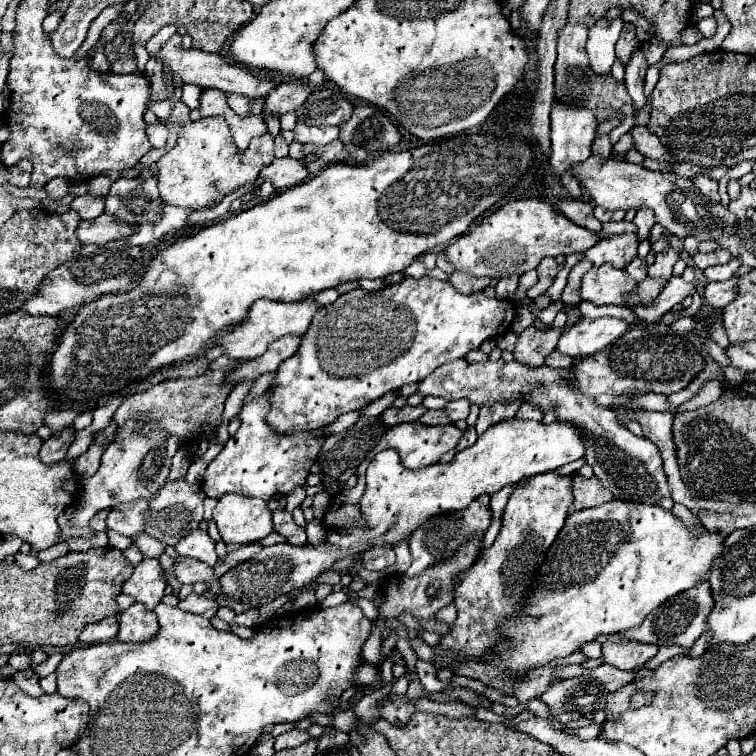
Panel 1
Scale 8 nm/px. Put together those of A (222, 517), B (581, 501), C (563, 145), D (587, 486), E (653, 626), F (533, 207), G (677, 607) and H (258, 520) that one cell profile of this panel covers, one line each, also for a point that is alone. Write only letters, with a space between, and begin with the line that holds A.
A H
B D
C
E G
F

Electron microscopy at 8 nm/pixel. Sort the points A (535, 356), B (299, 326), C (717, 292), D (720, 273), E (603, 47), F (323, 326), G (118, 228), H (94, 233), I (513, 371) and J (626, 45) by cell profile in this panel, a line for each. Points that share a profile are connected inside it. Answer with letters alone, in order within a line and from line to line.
A
B
C
D
E
F
G H
I
J

